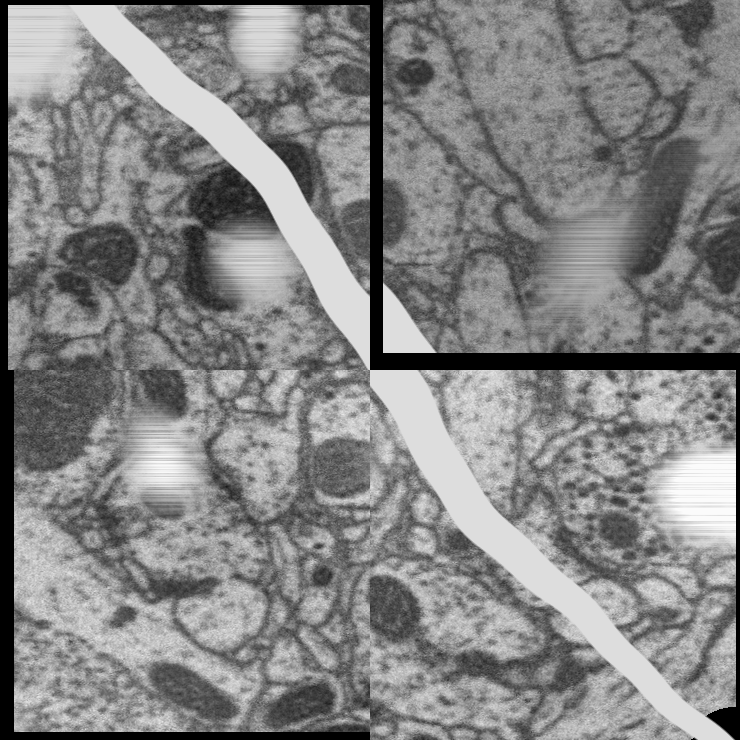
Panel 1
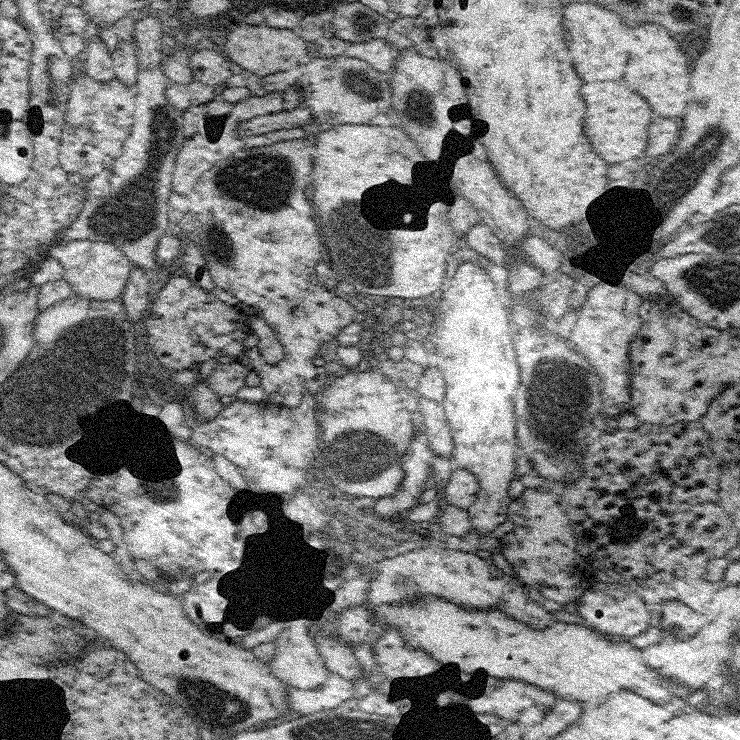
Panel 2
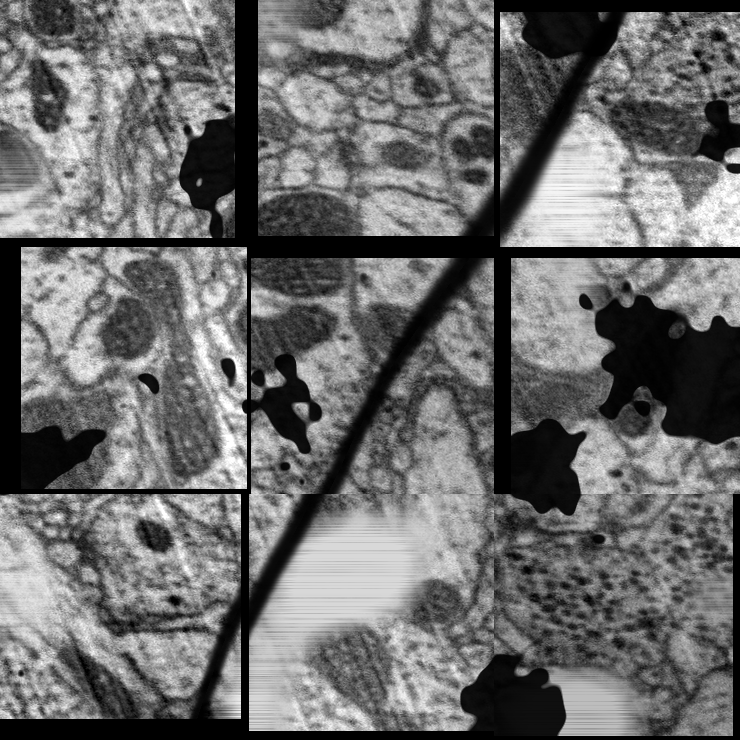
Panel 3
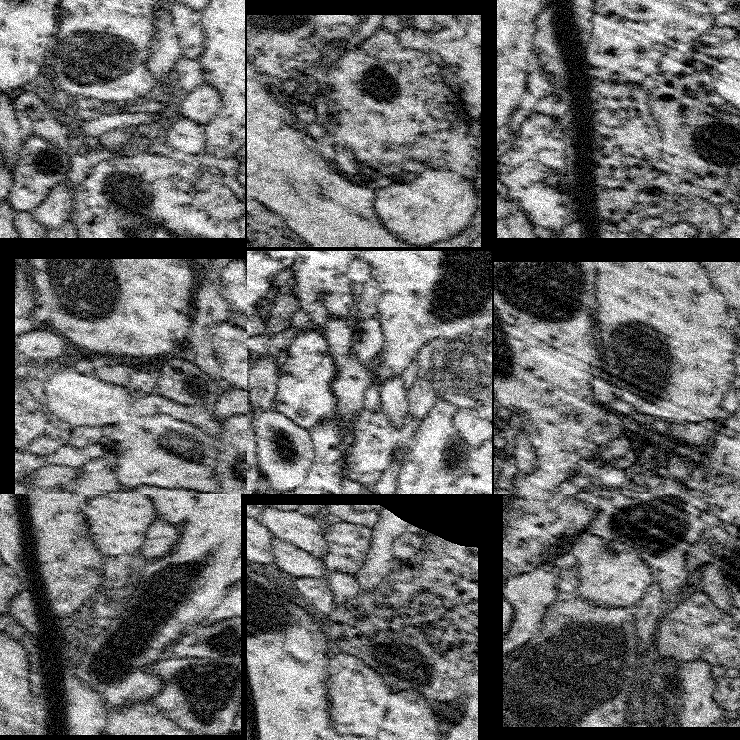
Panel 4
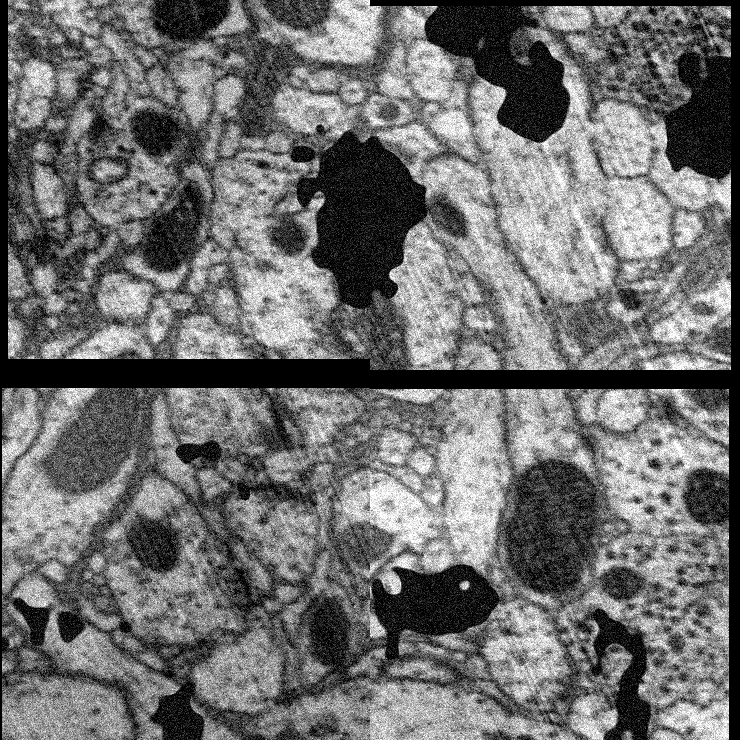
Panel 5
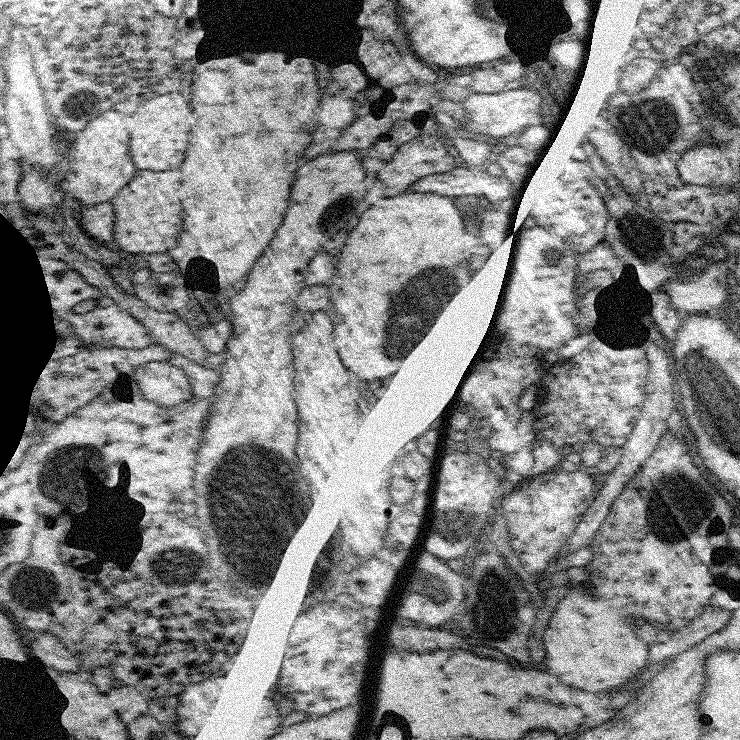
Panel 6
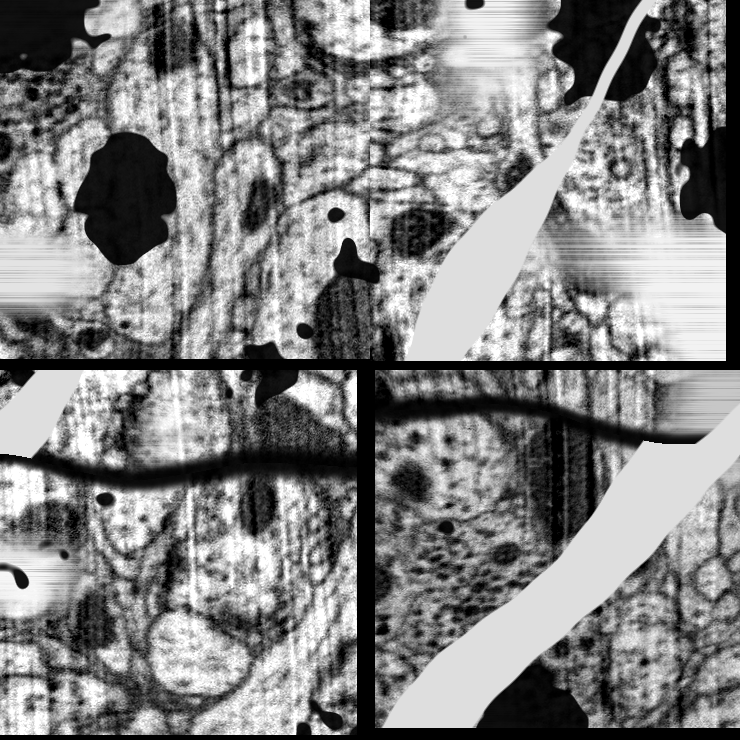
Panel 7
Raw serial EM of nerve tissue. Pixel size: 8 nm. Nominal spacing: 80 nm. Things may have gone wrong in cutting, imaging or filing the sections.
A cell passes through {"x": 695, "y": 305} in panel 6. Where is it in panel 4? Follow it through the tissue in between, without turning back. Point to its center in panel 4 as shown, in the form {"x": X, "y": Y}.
{"x": 612, "y": 576}

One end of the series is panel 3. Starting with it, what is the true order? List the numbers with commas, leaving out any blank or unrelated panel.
3, 1, 4, 2, 7, 5, 6

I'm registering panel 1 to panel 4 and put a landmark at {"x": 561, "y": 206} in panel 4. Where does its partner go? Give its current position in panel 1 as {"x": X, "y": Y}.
{"x": 577, "y": 570}

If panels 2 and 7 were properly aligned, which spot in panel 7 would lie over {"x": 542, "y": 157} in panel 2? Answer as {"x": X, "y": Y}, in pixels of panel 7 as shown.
{"x": 167, "y": 273}

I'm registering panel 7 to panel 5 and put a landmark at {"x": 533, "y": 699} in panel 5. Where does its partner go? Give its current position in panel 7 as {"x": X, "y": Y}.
{"x": 640, "y": 706}

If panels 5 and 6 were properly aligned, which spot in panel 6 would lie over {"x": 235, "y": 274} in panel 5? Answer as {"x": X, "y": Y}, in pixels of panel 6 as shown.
{"x": 587, "y": 277}

